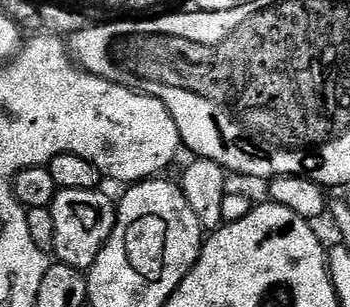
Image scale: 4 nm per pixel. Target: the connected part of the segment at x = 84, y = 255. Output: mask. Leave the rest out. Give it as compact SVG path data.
M100 188L87 191L71 191L62 189L53 196L52 211L55 219L55 243L52 256L62 265L69 265L72 269L88 271L95 263L99 251L107 243L111 231L115 227L117 205L101 193Z

